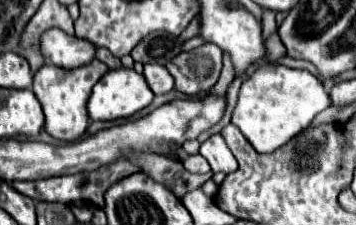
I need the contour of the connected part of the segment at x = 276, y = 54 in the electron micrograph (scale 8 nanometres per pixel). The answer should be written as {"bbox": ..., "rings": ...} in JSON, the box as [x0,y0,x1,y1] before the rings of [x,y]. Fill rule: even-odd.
{"bbox":[266,34,286,60],"rings":[[[270,34],[268,40],[266,40],[266,50],[268,50],[268,58],[270,60],[280,60],[286,56],[286,50],[284,50],[284,44],[280,42],[278,34]]]}

